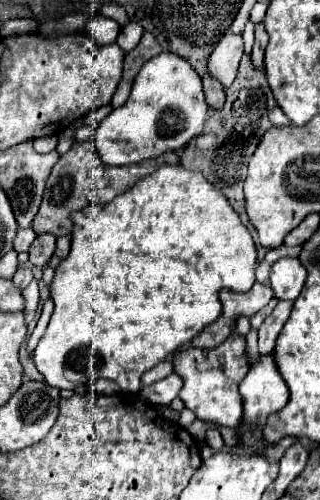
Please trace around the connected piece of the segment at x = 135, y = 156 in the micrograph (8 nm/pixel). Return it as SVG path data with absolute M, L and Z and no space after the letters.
M159 53L153 59L149 59L141 71L137 73L133 87L131 87L131 95L127 99L125 105L121 105L119 109L113 109L95 129L93 139L97 143L97 151L103 159L103 163L107 165L129 165L129 163L137 163L143 159L155 159L167 151L177 151L183 145L187 145L193 137L197 137L203 131L203 123L205 123L205 113L207 113L207 103L203 97L203 89L201 89L201 77L193 71L191 63L185 61L185 57L177 55L177 53Z

